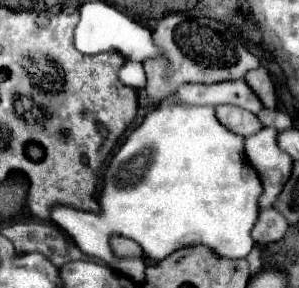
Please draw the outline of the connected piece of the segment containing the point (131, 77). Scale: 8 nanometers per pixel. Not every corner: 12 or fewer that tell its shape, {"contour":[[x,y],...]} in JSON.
{"contour":[[127,61],[119,79],[133,89],[145,87],[141,63]]}

